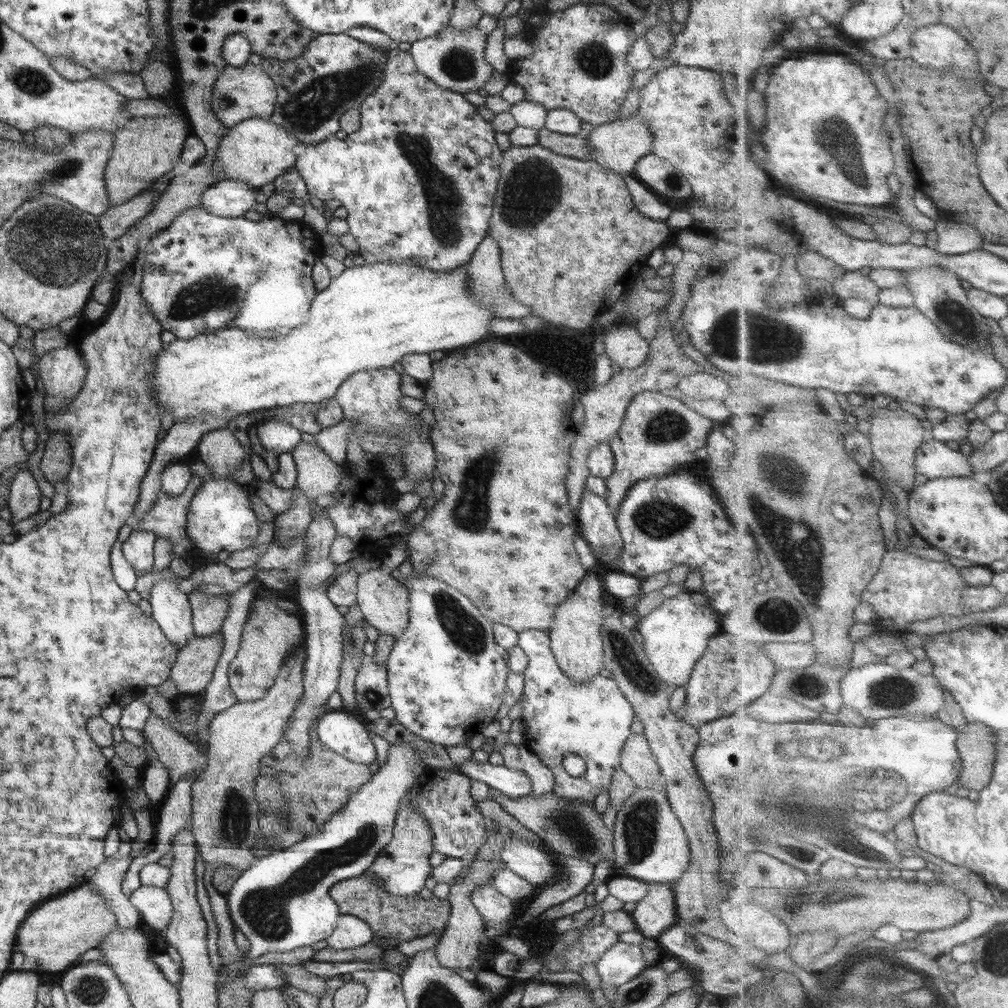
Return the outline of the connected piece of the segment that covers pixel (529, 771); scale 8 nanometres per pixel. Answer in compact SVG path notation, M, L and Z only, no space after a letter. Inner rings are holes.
M525 745L519 746L519 756L522 765L522 771L530 778L532 782L532 796L542 796L553 792L554 774L548 766L544 765L538 756L530 753Z

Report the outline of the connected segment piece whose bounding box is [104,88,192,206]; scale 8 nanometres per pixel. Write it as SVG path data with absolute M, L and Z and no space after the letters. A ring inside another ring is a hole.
M178 88L173 89L168 93L168 96L162 96L162 101L165 101L172 113L170 115L160 115L160 117L135 117L132 121L128 121L126 126L118 129L114 133L114 146L110 150L110 160L106 162L104 170L104 181L106 181L106 189L111 206L120 206L125 204L132 198L139 196L142 191L148 190L156 179L170 172L177 164L180 154L183 149L184 141L192 134L190 121L180 103L180 94Z

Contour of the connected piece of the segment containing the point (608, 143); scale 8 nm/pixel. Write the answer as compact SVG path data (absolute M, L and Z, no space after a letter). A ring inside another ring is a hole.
M637 113L628 118L618 118L614 122L595 126L590 134L586 135L588 146L592 150L590 159L598 162L600 166L614 170L616 174L632 174L636 163L643 157L652 152L652 130L648 124L642 122L642 118Z

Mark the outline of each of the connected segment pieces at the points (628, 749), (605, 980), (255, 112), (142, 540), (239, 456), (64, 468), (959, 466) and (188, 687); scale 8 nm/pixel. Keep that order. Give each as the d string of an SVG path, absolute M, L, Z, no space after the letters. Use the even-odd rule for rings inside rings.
M631 733L623 747L621 769L634 781L637 788L663 786L660 766L652 755L646 733Z
M618 941L600 956L595 969L605 991L616 990L620 984L630 982L642 970L649 968L640 947Z
M251 62L236 68L236 66L226 65L222 74L218 76L212 89L212 99L210 99L210 108L216 114L216 118L232 128L238 122L250 118L264 118L270 120L274 107L276 106L277 92L276 84L261 65L255 65Z
M133 530L121 544L123 555L136 570L146 572L152 569L156 538L156 532Z
M228 428L206 432L200 438L195 452L198 460L204 462L210 470L202 476L202 485L219 479L232 481L232 474L246 458L242 444Z
M52 434L46 441L40 462L42 476L53 486L67 479L72 468L72 450L64 434Z
M929 437L916 455L918 473L928 476L929 480L975 475L969 456L950 448L946 442Z
M222 631L188 639L172 665L169 677L180 696L199 696L206 691L223 650Z

